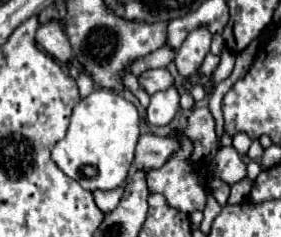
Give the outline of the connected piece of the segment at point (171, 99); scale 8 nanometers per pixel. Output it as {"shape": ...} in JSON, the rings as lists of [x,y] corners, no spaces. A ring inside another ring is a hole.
{"shape":[[[175,86],[155,92],[147,106],[147,120],[153,126],[167,126],[179,110],[179,92]]]}

